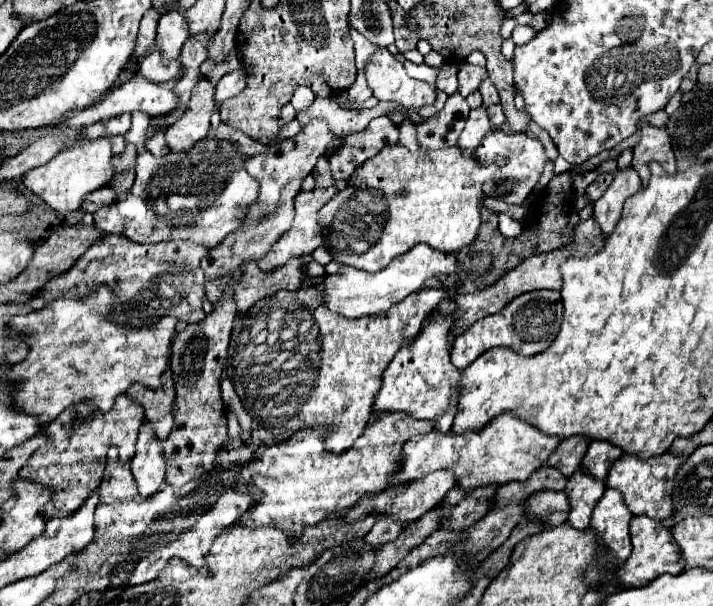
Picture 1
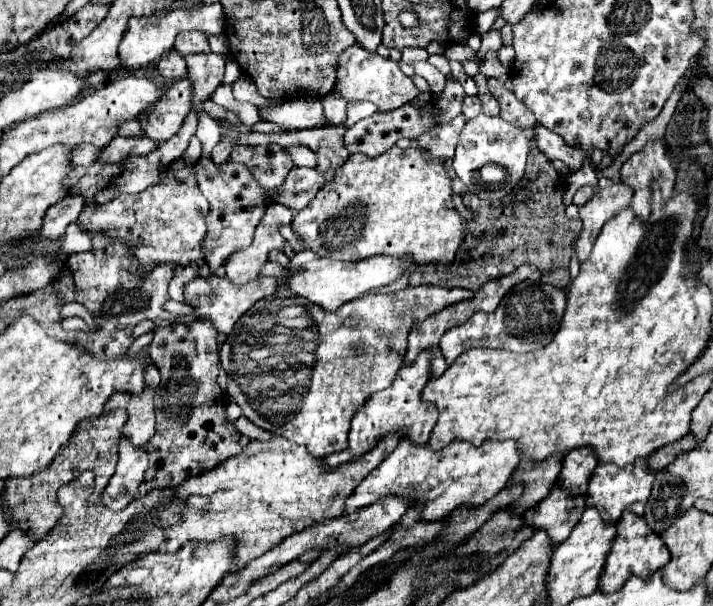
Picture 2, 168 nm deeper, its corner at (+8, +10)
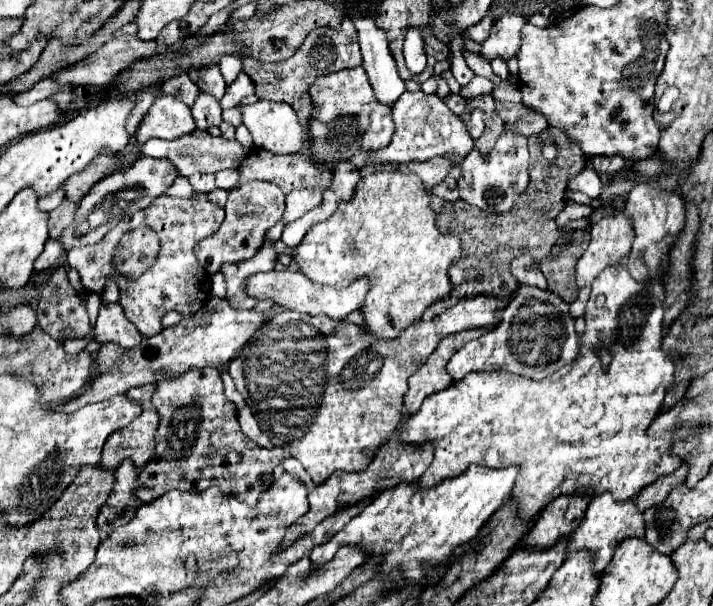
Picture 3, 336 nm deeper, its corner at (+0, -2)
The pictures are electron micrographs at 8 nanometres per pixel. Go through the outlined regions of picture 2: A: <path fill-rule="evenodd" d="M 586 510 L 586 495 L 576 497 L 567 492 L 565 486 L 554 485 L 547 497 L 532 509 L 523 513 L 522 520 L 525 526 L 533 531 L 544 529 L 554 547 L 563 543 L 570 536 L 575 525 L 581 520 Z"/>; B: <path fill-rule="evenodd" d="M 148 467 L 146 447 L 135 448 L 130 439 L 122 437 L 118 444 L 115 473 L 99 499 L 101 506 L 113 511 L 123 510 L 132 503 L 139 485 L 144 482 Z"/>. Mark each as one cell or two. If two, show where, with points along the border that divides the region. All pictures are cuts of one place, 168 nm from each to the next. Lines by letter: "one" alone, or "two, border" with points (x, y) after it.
A: one
B: one

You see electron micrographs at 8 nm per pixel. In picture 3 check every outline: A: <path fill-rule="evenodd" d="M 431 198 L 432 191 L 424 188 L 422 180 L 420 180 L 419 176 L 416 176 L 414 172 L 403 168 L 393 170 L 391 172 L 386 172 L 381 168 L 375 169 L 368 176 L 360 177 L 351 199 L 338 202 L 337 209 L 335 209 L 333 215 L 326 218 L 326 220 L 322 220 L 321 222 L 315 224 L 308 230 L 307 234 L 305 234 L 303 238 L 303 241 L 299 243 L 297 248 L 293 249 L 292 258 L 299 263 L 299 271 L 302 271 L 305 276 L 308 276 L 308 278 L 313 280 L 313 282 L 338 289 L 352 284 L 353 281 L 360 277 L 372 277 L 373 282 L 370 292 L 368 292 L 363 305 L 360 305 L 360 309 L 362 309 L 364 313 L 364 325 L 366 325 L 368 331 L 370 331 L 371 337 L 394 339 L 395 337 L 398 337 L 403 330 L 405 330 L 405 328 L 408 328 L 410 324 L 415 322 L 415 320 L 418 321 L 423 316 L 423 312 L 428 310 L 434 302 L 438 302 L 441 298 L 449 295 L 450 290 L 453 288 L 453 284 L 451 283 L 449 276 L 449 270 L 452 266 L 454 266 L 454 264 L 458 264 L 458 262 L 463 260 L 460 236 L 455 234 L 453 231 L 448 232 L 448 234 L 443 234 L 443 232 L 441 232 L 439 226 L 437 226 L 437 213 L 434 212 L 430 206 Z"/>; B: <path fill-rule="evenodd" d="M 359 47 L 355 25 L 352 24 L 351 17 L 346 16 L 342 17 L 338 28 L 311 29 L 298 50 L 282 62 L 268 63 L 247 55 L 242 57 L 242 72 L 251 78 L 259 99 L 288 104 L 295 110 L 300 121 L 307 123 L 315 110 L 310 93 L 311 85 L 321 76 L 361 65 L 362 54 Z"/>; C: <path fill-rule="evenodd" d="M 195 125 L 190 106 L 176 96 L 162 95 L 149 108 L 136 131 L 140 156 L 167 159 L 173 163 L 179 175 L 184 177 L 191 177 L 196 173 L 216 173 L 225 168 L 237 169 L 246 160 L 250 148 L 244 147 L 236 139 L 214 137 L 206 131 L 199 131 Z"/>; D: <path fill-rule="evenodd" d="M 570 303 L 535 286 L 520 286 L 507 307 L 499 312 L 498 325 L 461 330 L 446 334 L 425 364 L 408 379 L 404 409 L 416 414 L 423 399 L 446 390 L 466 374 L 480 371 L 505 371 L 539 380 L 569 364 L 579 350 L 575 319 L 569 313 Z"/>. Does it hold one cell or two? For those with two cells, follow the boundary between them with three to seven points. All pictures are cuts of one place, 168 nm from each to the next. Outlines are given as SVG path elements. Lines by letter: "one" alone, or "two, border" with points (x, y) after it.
A: one
B: one
C: two, border (195, 130), (174, 139), (150, 137), (140, 145)
D: two, border (496, 326), (475, 339), (467, 341), (446, 362), (445, 370), (454, 380)

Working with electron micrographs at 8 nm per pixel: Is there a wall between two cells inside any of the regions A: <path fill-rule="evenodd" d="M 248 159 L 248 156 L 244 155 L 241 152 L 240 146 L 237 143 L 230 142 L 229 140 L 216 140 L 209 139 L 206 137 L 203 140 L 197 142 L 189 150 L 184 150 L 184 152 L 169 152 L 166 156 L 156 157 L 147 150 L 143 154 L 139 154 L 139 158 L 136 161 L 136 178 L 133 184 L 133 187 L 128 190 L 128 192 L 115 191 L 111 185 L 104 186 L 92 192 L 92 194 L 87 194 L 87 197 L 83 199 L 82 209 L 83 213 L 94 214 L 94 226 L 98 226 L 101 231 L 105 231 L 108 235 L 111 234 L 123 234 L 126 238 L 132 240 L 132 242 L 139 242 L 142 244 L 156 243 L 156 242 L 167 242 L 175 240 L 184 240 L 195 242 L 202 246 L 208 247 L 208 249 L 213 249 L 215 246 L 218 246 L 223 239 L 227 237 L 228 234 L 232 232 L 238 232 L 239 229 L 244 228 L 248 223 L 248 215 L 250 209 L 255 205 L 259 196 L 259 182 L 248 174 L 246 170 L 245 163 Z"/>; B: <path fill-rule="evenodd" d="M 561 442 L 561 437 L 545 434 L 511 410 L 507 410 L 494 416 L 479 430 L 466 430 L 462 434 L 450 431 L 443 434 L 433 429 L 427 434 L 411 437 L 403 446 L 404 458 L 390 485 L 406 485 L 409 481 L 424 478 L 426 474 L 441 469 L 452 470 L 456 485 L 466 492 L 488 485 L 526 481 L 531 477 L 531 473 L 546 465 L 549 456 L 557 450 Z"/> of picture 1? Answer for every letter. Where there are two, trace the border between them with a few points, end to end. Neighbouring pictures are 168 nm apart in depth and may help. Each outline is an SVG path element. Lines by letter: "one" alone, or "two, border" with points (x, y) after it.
A: two, border (118, 193), (114, 202), (97, 209), (93, 213)
B: one

